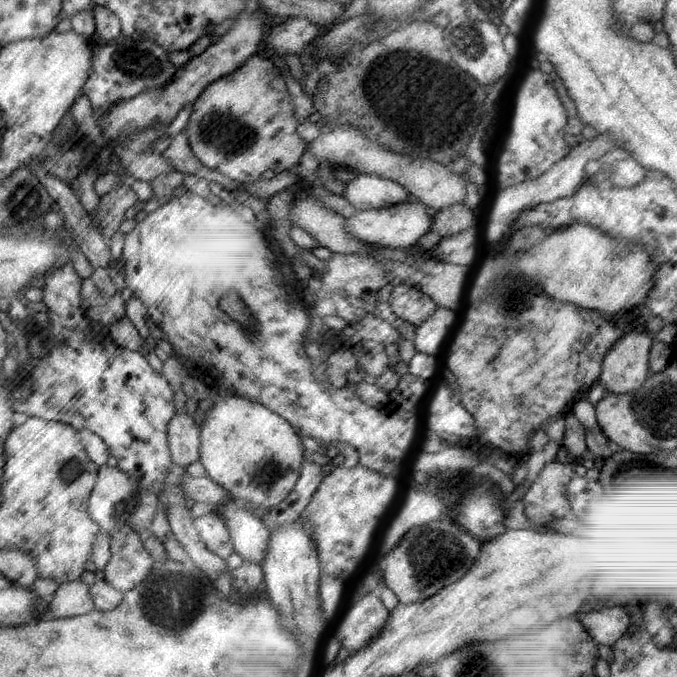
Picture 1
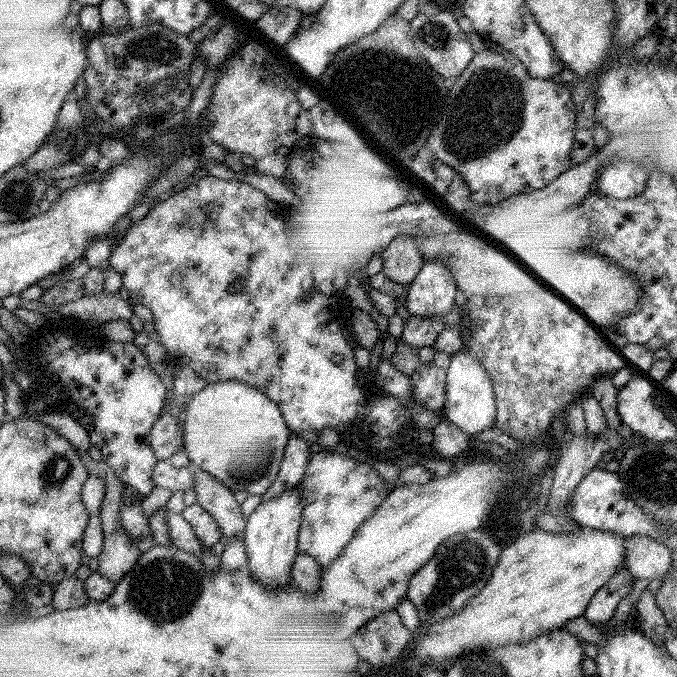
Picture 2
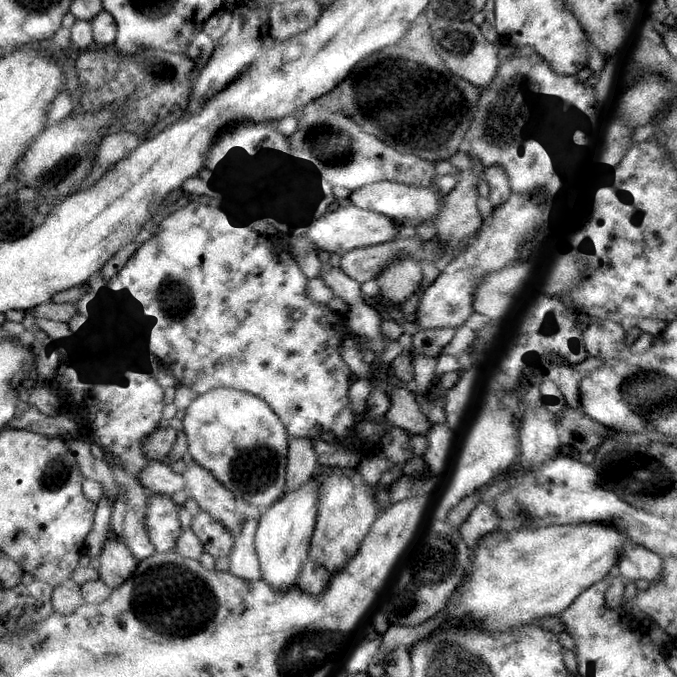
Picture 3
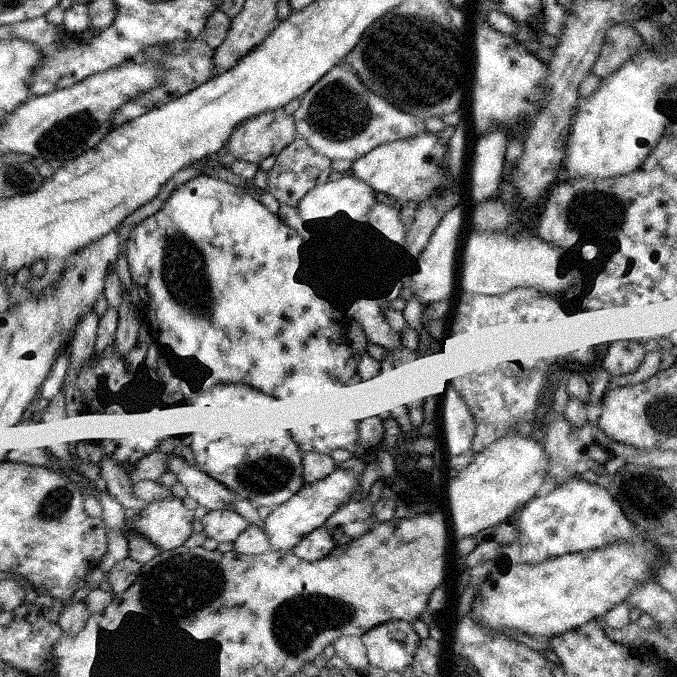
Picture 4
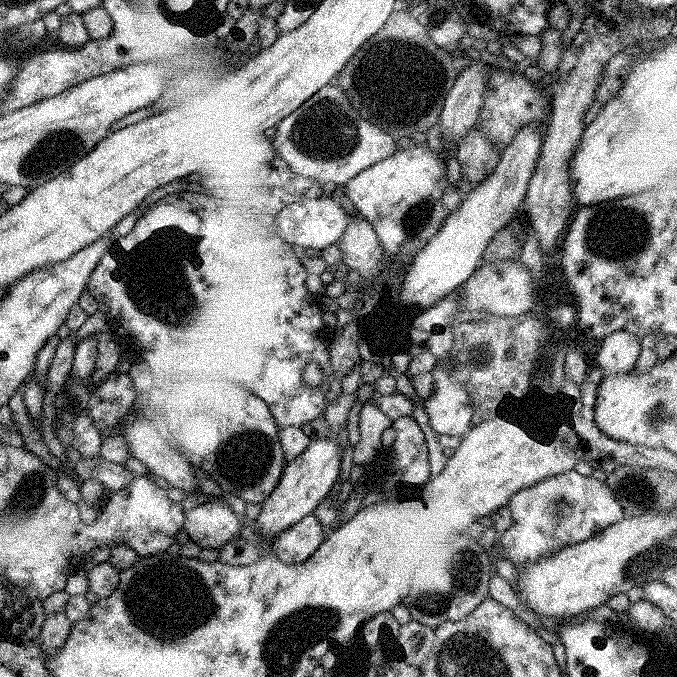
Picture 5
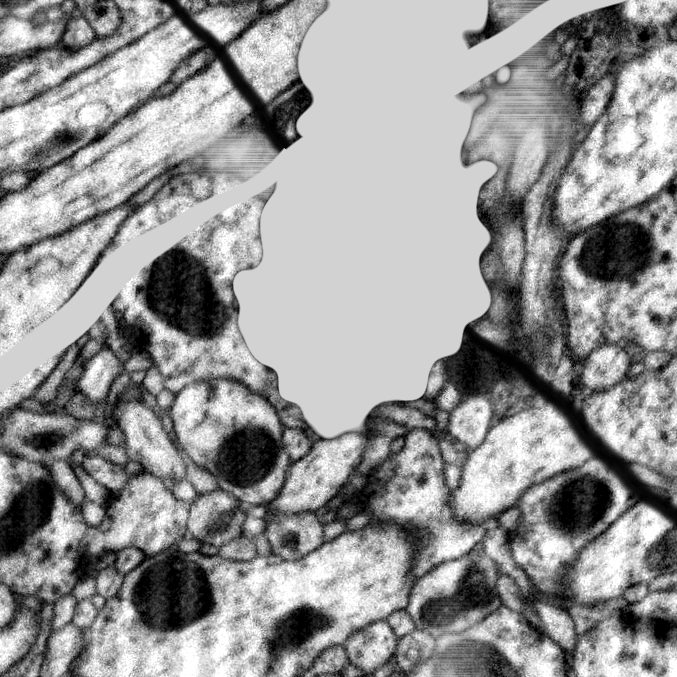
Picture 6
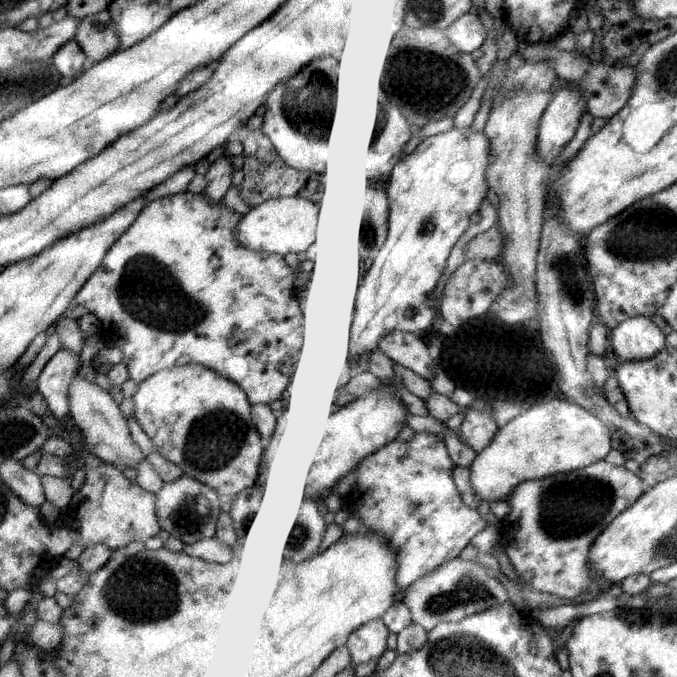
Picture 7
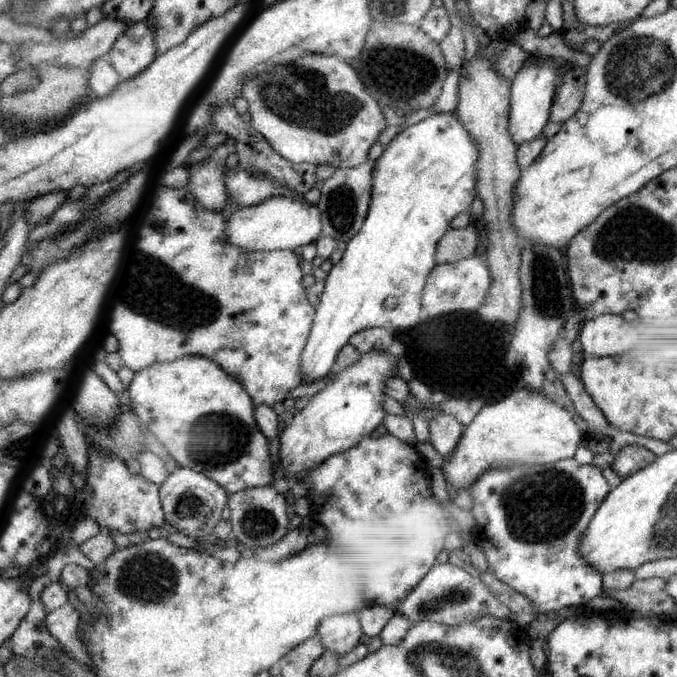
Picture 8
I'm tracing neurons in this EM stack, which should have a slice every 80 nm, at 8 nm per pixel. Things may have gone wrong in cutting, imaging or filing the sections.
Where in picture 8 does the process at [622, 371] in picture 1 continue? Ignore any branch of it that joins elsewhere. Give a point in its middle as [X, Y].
[609, 335]

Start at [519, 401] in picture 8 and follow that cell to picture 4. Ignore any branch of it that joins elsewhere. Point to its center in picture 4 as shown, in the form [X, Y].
[225, 620]

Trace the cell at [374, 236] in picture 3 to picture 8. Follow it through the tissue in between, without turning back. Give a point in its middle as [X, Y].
[281, 223]

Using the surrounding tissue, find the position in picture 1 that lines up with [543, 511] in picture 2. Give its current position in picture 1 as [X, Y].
[524, 509]

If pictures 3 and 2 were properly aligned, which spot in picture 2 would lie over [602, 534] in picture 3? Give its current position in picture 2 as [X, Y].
[619, 536]

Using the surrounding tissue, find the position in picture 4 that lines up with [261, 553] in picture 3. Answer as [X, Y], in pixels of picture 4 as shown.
[268, 536]

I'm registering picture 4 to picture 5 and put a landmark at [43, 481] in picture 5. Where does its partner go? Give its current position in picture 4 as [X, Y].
[60, 499]

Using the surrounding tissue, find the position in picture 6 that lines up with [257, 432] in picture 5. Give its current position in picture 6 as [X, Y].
[263, 437]

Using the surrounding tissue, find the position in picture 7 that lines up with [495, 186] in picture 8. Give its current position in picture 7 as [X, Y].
[519, 187]

